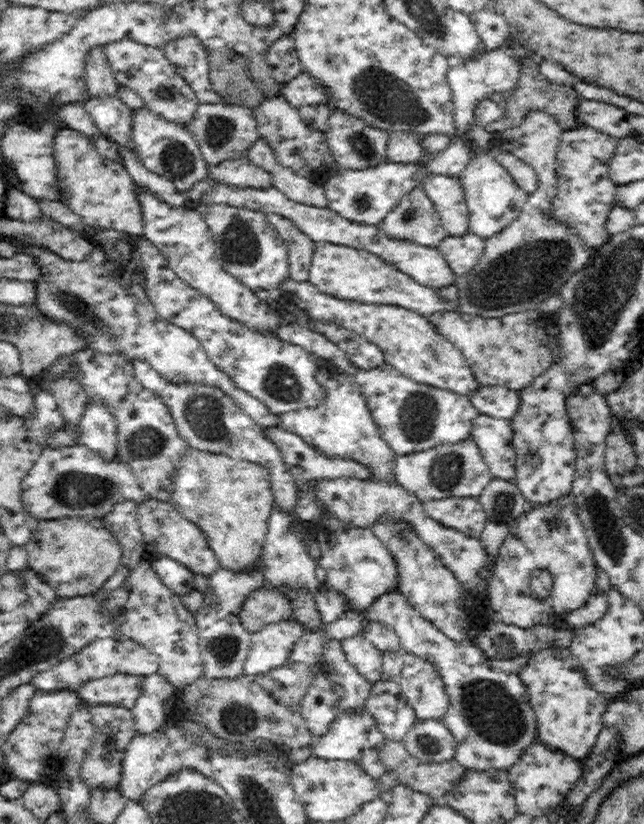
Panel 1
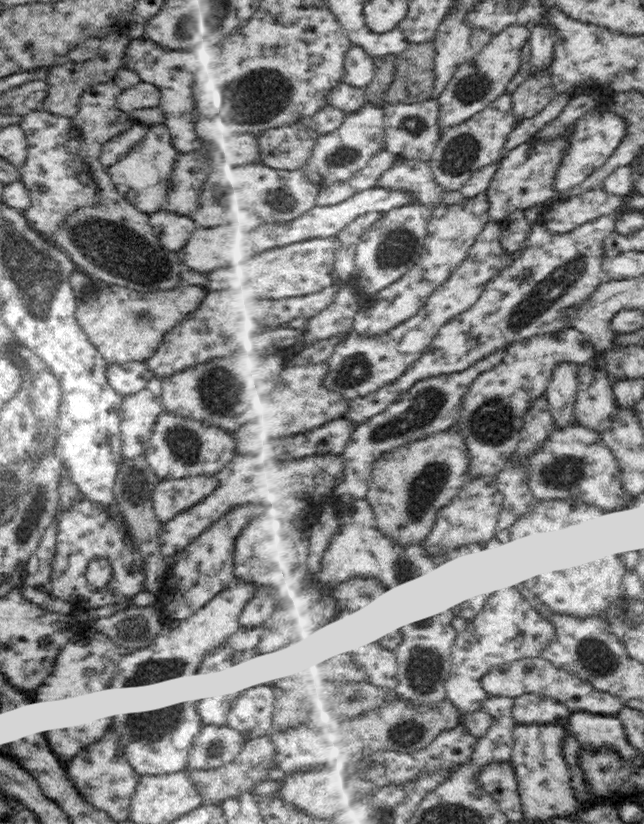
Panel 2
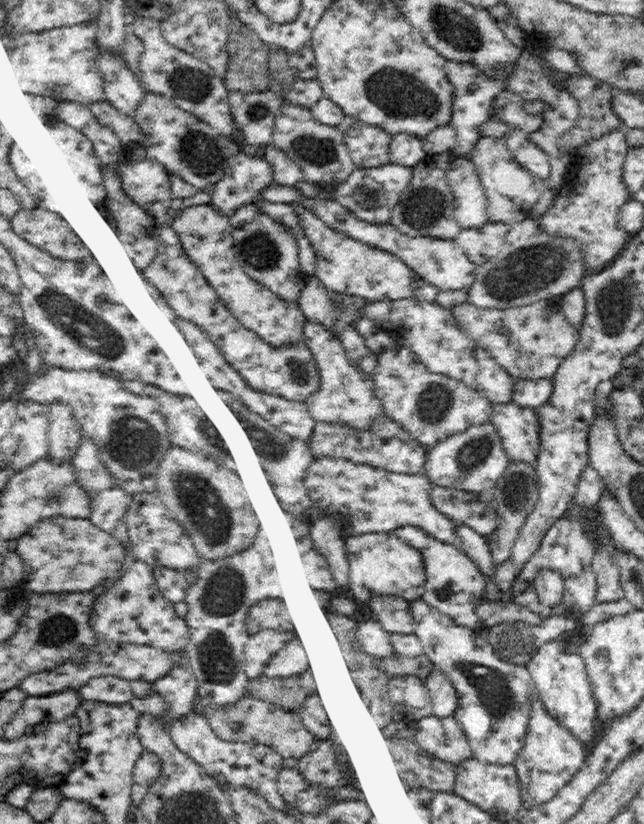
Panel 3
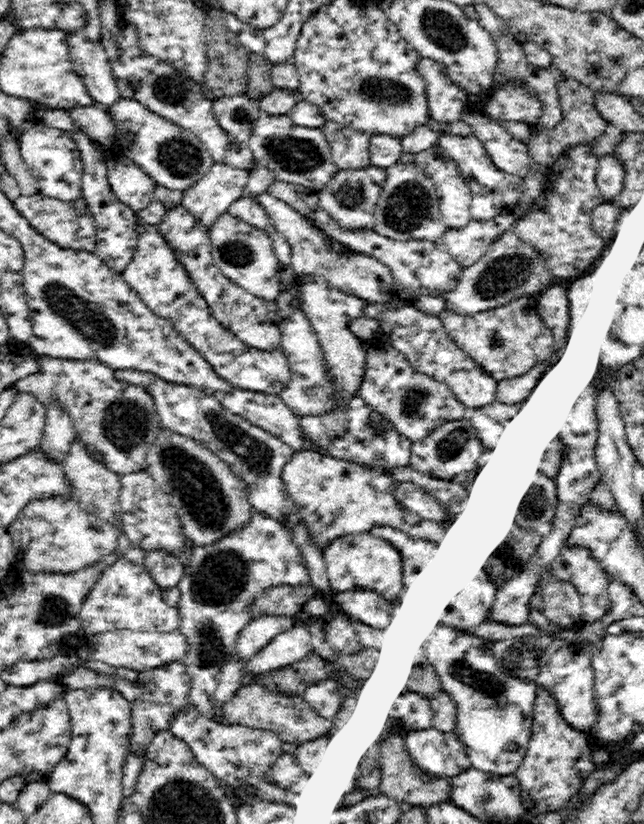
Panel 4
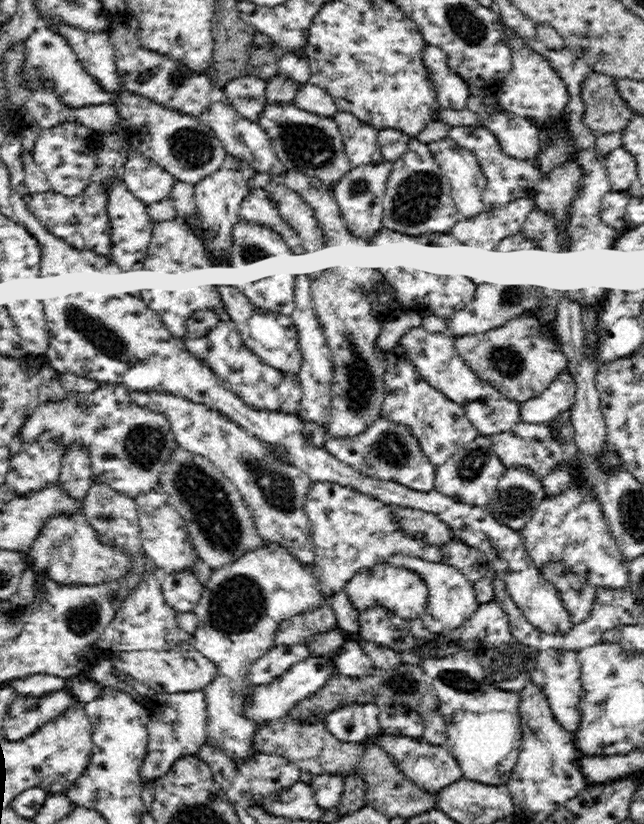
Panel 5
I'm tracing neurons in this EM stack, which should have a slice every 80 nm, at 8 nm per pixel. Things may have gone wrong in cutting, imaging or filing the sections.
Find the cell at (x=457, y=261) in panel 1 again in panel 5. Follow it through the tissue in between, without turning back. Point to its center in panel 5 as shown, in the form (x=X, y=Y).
(x=481, y=234)

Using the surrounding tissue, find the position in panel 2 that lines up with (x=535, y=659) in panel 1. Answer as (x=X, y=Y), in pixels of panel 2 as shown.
(x=104, y=643)

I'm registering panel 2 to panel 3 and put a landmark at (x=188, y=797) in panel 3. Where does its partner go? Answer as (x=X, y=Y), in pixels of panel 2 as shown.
(x=452, y=808)

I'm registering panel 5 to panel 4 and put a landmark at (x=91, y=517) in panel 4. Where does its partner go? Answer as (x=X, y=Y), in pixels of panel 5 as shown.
(x=111, y=541)

